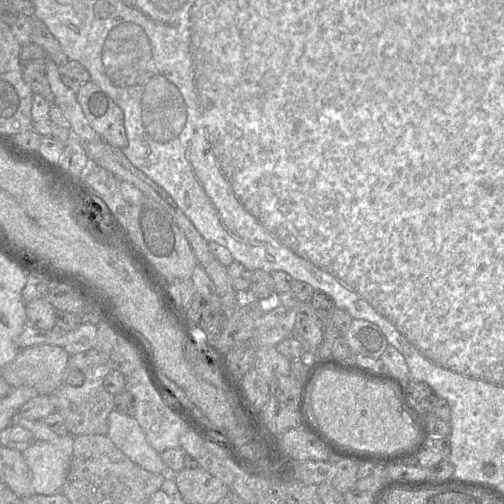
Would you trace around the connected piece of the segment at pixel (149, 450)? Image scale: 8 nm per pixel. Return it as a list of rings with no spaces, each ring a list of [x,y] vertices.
[[[112,410],[108,416],[107,436],[133,463],[153,474],[166,474],[167,468],[159,453],[147,442],[137,420]]]

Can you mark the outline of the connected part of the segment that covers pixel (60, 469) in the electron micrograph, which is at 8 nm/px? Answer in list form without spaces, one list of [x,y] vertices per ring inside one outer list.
[[[72,435],[53,442],[35,440],[21,453],[36,495],[51,496],[60,492],[72,461],[73,443]]]

